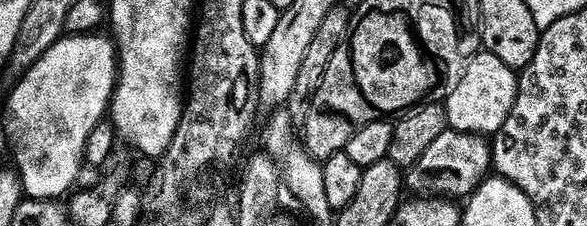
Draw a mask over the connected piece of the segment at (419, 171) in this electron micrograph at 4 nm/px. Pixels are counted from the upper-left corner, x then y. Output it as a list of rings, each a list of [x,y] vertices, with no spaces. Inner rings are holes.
[[[447,130],[427,149],[405,175],[405,185],[414,194],[438,195],[448,199],[468,198],[492,170],[492,144],[482,135],[464,135]]]

